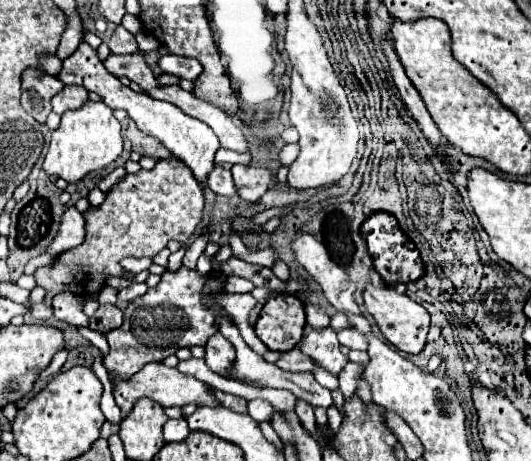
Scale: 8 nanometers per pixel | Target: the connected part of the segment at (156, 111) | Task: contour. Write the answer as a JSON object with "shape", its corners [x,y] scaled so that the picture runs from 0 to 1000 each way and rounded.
{"shape":[[[153,89],[141,115],[119,132],[119,145],[107,171],[119,176],[122,184],[156,184],[160,193],[183,202],[202,232],[239,241],[243,254],[258,267],[258,275],[269,289],[299,302],[333,345],[341,345],[363,371],[371,397],[390,406],[390,384],[405,367],[405,328],[412,323],[412,306],[390,271],[348,249],[337,232],[318,228],[315,219],[296,219],[296,215],[284,215],[277,202],[258,202],[247,189],[235,189],[213,158],[198,150],[183,111],[160,89]]]}

